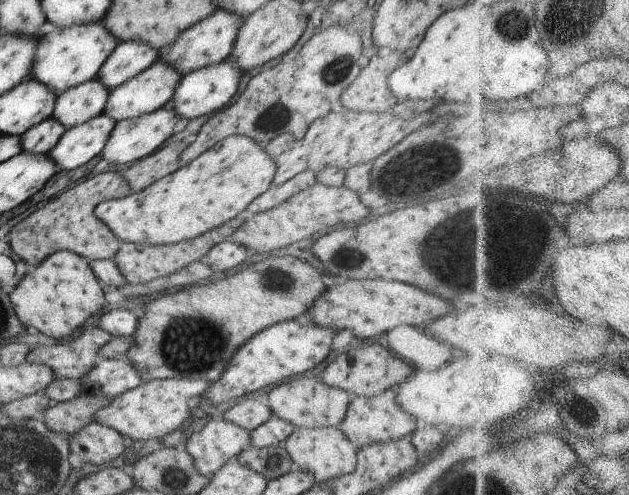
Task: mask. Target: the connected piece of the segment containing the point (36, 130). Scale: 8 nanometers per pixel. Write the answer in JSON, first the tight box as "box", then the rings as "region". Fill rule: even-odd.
{"box":[21,119,67,154],"region":[[[57,119],[42,120],[21,135],[22,152],[48,154],[66,130],[67,127]]]}

